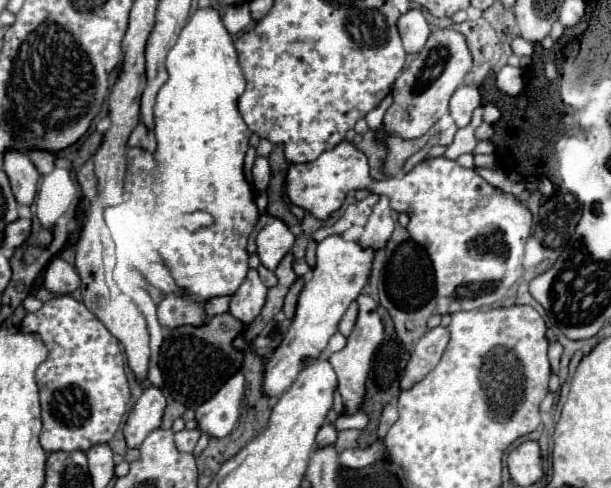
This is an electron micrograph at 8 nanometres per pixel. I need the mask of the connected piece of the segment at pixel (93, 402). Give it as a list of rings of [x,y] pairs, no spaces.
[[[71,295],[53,297],[35,313],[27,313],[17,325],[21,333],[35,335],[49,351],[47,361],[37,367],[37,385],[41,393],[41,447],[45,451],[87,451],[95,443],[107,443],[121,425],[121,419],[127,411],[131,399],[127,375],[125,375],[125,357],[121,353],[119,341],[107,331],[107,327],[77,299]]]

